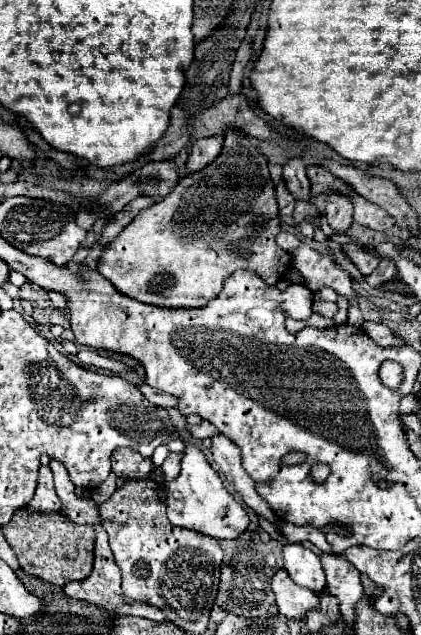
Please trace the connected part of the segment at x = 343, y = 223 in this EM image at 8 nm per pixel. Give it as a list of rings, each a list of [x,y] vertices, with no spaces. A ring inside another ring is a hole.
[[[330,193],[326,197],[326,221],[334,233],[344,233],[352,225],[352,203],[344,195]]]

